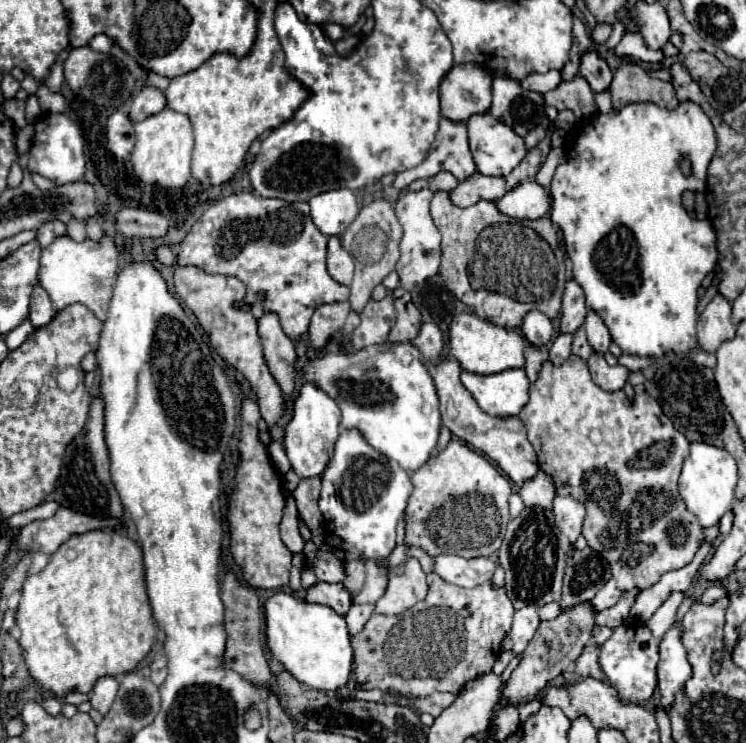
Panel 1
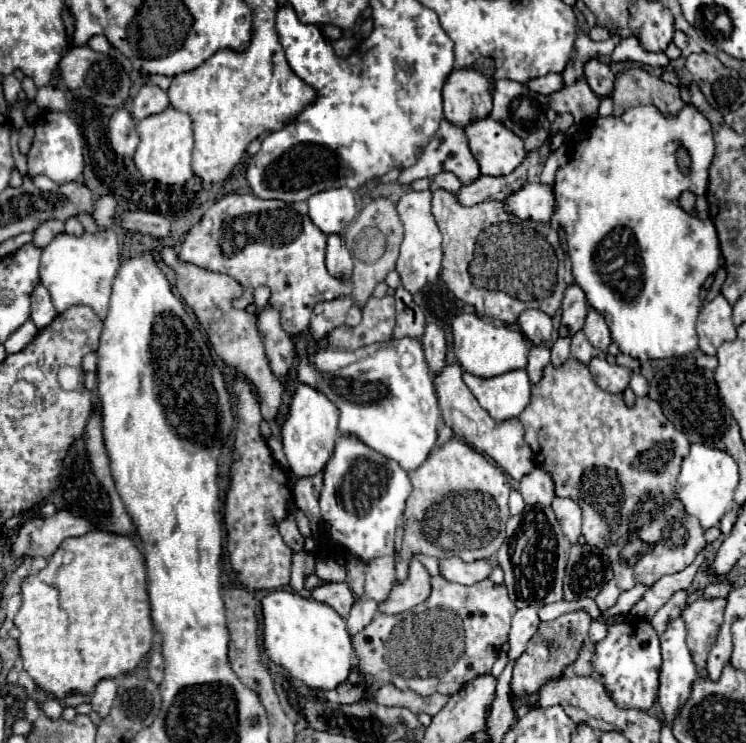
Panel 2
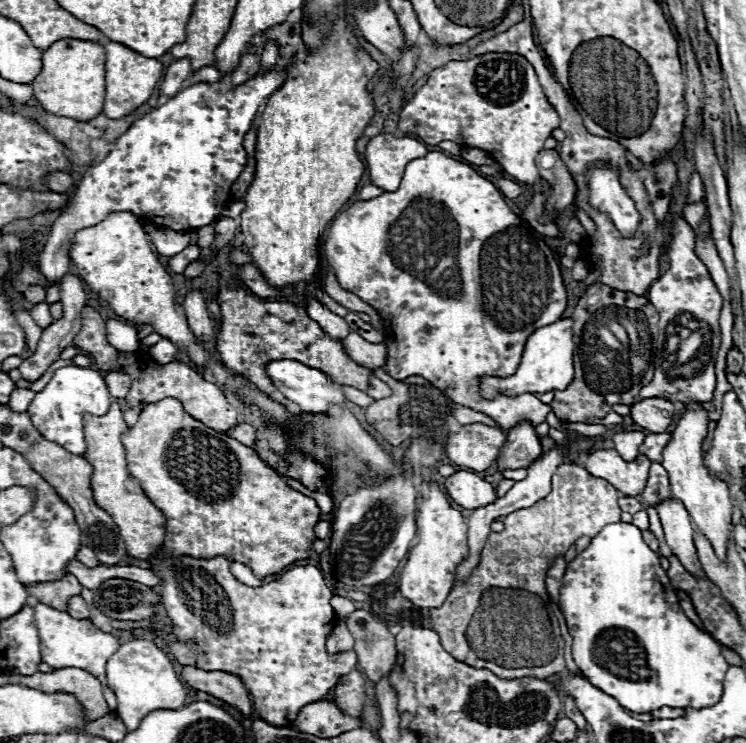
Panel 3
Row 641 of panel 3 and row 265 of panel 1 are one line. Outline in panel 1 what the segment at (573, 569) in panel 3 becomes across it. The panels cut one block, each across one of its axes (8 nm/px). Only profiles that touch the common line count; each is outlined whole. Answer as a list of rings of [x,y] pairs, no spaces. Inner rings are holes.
[[[684,100],[676,108],[662,108],[654,102],[630,102],[620,110],[612,110],[608,114],[598,112],[592,120],[584,122],[568,146],[570,158],[556,168],[556,174],[552,178],[552,184],[548,186],[550,194],[550,218],[552,224],[556,224],[566,242],[566,254],[570,256],[574,264],[574,280],[582,286],[586,294],[586,306],[590,310],[596,310],[600,318],[604,318],[604,324],[610,330],[612,340],[622,348],[624,354],[636,354],[636,356],[662,356],[666,352],[688,352],[696,346],[696,302],[698,302],[698,286],[702,284],[704,276],[716,268],[718,262],[718,250],[716,250],[716,234],[708,220],[692,220],[688,212],[682,206],[682,192],[684,190],[698,190],[706,188],[706,168],[716,152],[718,140],[714,126],[710,118],[704,114],[704,110],[692,102]],[[688,158],[692,162],[692,174],[684,176],[680,172],[680,160]]]

